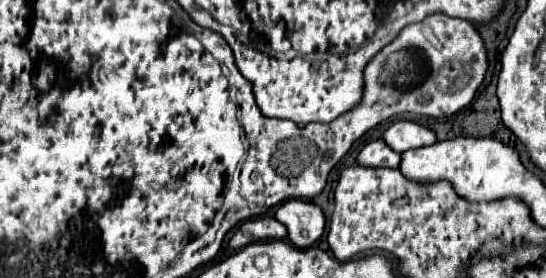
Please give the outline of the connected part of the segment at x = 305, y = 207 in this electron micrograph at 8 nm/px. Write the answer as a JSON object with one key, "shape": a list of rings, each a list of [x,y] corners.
{"shape":[[[299,198],[285,200],[279,206],[275,218],[287,226],[289,240],[299,248],[313,246],[321,238],[325,228],[323,210],[313,202],[299,200]]]}

